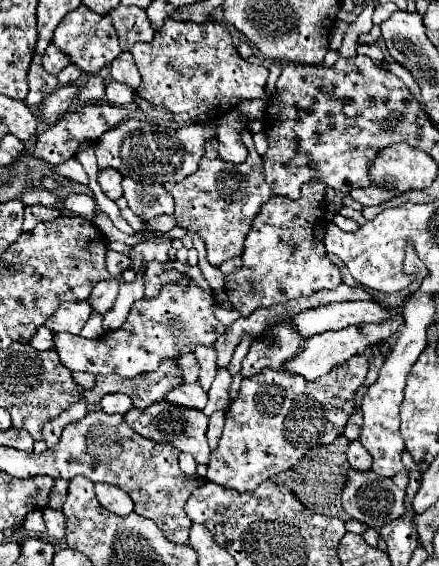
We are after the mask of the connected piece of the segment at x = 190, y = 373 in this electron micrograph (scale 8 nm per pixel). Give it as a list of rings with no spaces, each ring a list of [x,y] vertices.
[[[188,353],[188,355],[180,357],[176,363],[182,369],[182,383],[194,383],[196,377],[198,377],[198,371],[200,371],[198,365],[196,365],[194,353]]]

